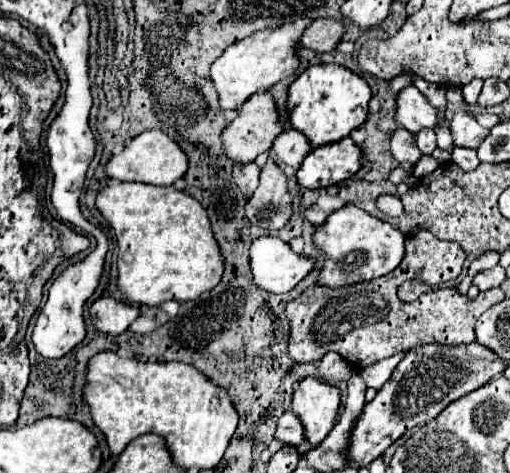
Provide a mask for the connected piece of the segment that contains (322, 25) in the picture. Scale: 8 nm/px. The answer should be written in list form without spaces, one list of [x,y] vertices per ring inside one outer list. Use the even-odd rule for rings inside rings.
[[[316,18],[302,34],[302,44],[314,52],[332,52],[344,34],[342,22]]]

